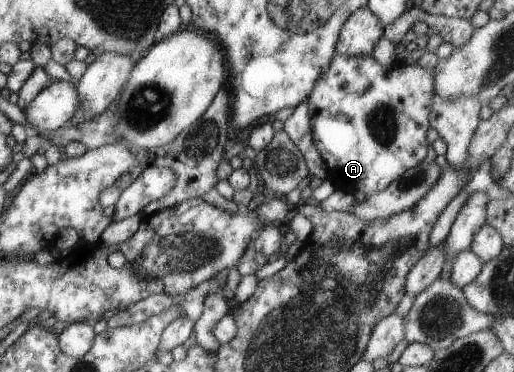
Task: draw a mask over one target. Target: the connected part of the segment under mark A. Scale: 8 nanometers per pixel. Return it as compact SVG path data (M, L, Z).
M334 53L329 65L307 96L312 142L326 165L326 178L335 190L369 195L388 186L405 170L426 156L426 130L432 108L433 71L414 64L394 62L381 66L372 55L346 56Z

